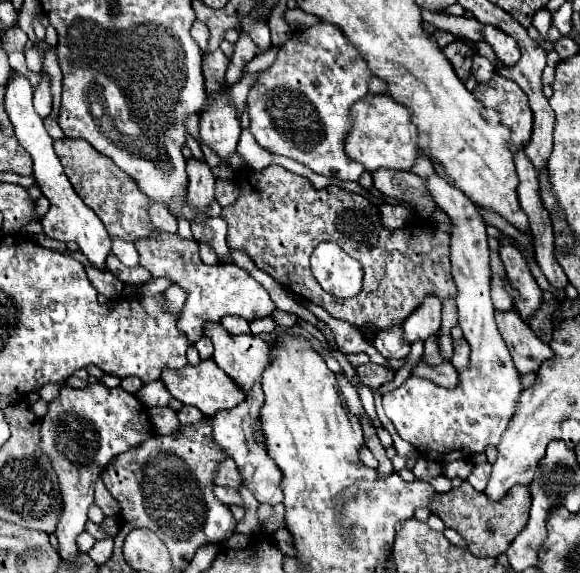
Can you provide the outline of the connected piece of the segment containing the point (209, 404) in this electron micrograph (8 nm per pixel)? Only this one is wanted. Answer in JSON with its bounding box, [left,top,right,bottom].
[160,358,246,416]

